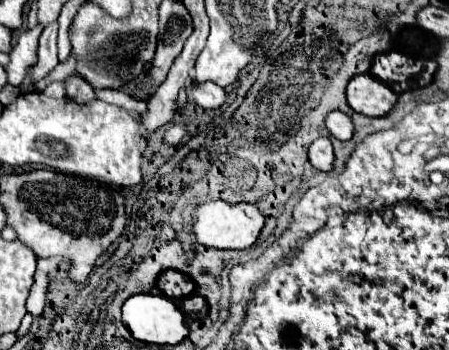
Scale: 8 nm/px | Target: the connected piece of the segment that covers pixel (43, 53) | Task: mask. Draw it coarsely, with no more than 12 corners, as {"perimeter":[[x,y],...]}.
{"perimeter":[[58,22],[44,28],[34,82],[58,64]]}

